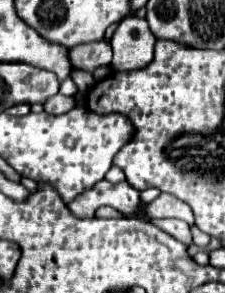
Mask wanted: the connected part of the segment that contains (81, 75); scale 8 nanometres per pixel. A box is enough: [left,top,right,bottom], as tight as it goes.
[71,70,95,92]

